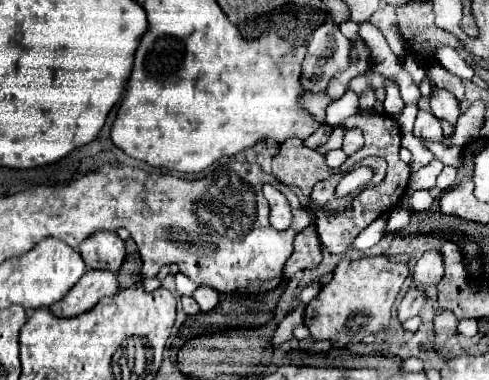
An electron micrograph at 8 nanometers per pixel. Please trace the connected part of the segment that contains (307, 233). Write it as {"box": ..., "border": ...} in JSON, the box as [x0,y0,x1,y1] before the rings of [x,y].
{"box":[285,226,321,276],"border":[[[315,226],[305,228],[295,236],[295,250],[285,264],[285,276],[293,276],[307,268],[317,268],[321,264],[321,244],[317,240]]]}

